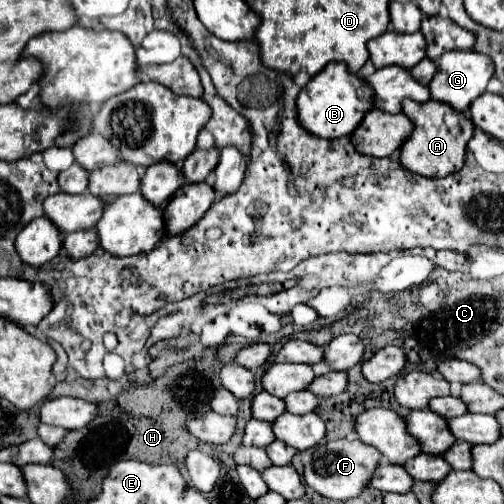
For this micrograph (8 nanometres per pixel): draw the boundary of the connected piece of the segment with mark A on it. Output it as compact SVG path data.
M403 100L403 114L413 122L413 132L399 148L399 162L405 170L427 178L443 178L463 166L465 148L475 130L473 122L465 114L455 112L453 108L437 100L429 100L423 104Z

